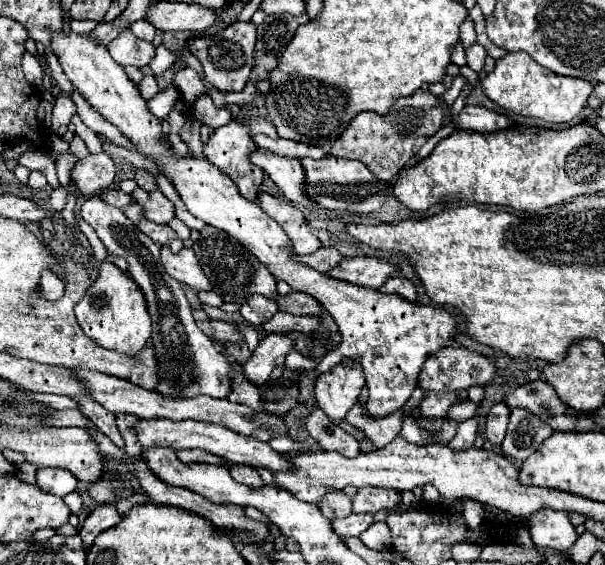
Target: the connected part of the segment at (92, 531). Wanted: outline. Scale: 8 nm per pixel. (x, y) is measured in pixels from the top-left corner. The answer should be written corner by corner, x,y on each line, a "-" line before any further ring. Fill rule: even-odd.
99,505
95,511
91,511
91,515
85,519
83,527
79,529
79,537
81,537
83,545
89,547
101,531
117,525
119,521
121,521
121,515
115,511
115,505

